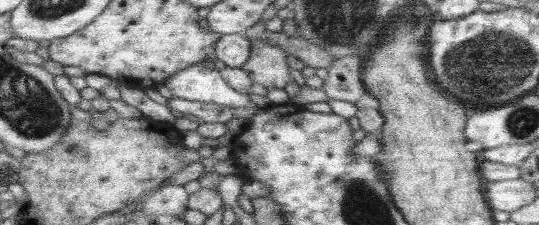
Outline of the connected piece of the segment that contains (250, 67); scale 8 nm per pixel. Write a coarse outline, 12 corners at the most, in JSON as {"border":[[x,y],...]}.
{"border":[[250,39],[239,67],[251,83],[283,89],[291,78],[285,52]]}

